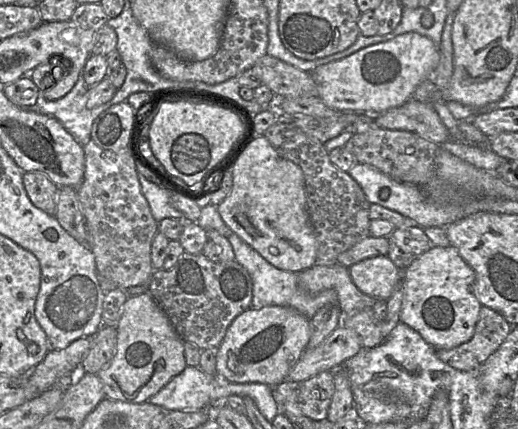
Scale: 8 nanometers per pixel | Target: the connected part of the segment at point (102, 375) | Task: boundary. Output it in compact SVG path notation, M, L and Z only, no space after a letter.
M149 292L129 296L116 323L116 350L110 362L96 375L103 384L105 397L126 403L146 403L186 367L184 341Z

